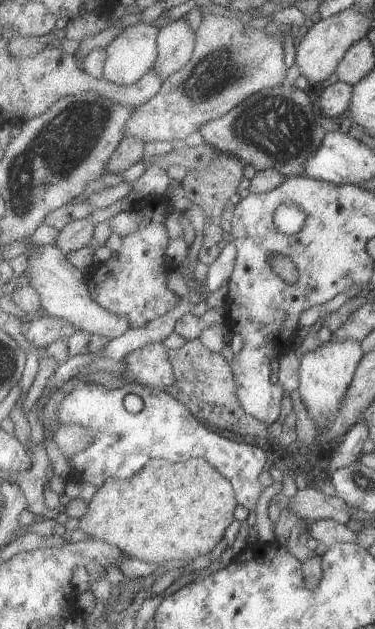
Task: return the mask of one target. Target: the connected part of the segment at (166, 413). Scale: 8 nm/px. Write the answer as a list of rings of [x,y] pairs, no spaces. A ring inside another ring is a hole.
[[[88,382],[82,388],[76,388],[74,391],[70,392],[66,397],[62,399],[60,402],[60,406],[58,407],[58,421],[60,426],[56,429],[56,435],[54,435],[54,441],[58,443],[58,447],[62,449],[62,453],[64,453],[64,459],[69,460],[71,466],[73,467],[73,475],[72,479],[79,481],[80,483],[86,482],[96,486],[98,489],[101,488],[109,477],[113,478],[122,478],[128,479],[134,477],[136,473],[138,473],[142,468],[145,467],[146,464],[149,463],[150,460],[164,458],[168,461],[178,463],[178,462],[187,462],[188,460],[193,460],[194,458],[206,458],[206,461],[209,461],[224,477],[230,478],[230,481],[233,483],[235,492],[237,493],[237,500],[240,505],[248,509],[248,511],[254,511],[256,509],[256,505],[258,505],[258,499],[262,497],[262,493],[264,493],[264,485],[260,483],[260,475],[262,475],[262,471],[266,469],[266,464],[268,463],[268,453],[264,451],[261,447],[256,447],[253,445],[251,440],[242,440],[242,441],[232,441],[227,439],[226,437],[222,437],[222,435],[217,435],[214,431],[210,431],[208,429],[208,425],[204,427],[204,425],[200,425],[200,421],[198,418],[184,405],[181,401],[178,401],[175,397],[172,397],[169,393],[166,393],[164,390],[160,388],[151,388],[150,386],[142,386],[138,383],[126,383],[121,388],[109,389],[107,386],[103,386],[101,384],[96,384],[95,382]],[[128,393],[133,393],[138,395],[143,403],[143,408],[137,413],[130,413],[128,409],[126,409],[126,405],[124,405],[124,399],[126,399],[126,395]]]

